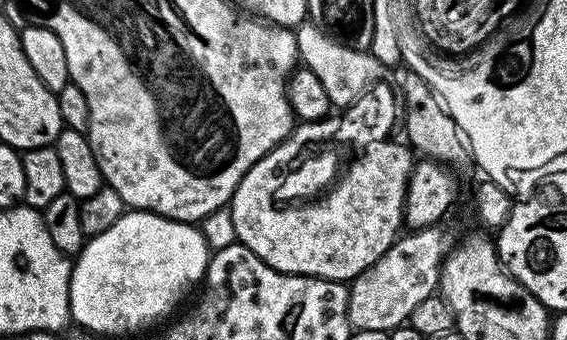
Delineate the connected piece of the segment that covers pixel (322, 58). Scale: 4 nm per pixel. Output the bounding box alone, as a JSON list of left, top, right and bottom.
[295,21,385,109]

